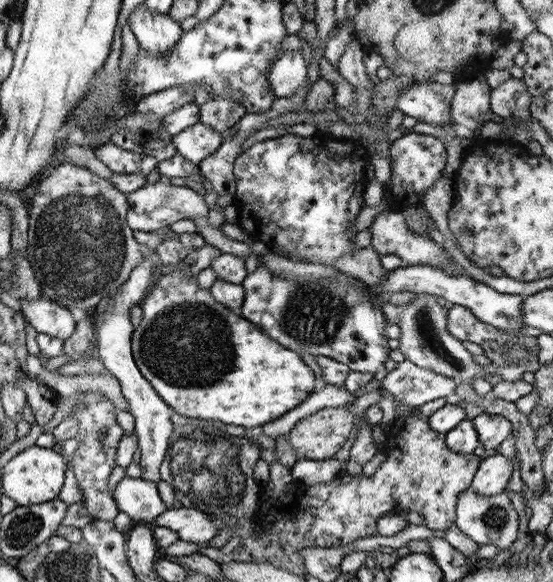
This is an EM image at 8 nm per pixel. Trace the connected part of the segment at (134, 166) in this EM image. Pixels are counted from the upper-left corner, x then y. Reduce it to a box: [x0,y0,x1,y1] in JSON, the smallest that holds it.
[94,142,157,177]

